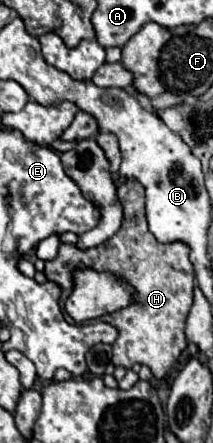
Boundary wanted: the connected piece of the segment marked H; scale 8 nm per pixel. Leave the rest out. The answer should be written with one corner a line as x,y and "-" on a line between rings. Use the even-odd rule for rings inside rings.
128,178
118,188
118,200
122,204
124,222
120,230
96,248
81,250
74,244
62,244
58,256
46,262
46,280
56,282
61,288
60,308
69,324
76,322
65,312
64,306
73,290
71,272
76,268
90,268
98,272
112,272
126,284
134,288
132,304
116,310
114,314
102,316
102,321
110,322
118,328
118,340
112,347
111,362
130,370
134,364
144,364
152,370
156,380
164,379
175,366
184,348
188,346
184,324
193,303
194,268
188,260
190,248
184,242
160,244
146,226
146,216
142,210
144,190
136,178

